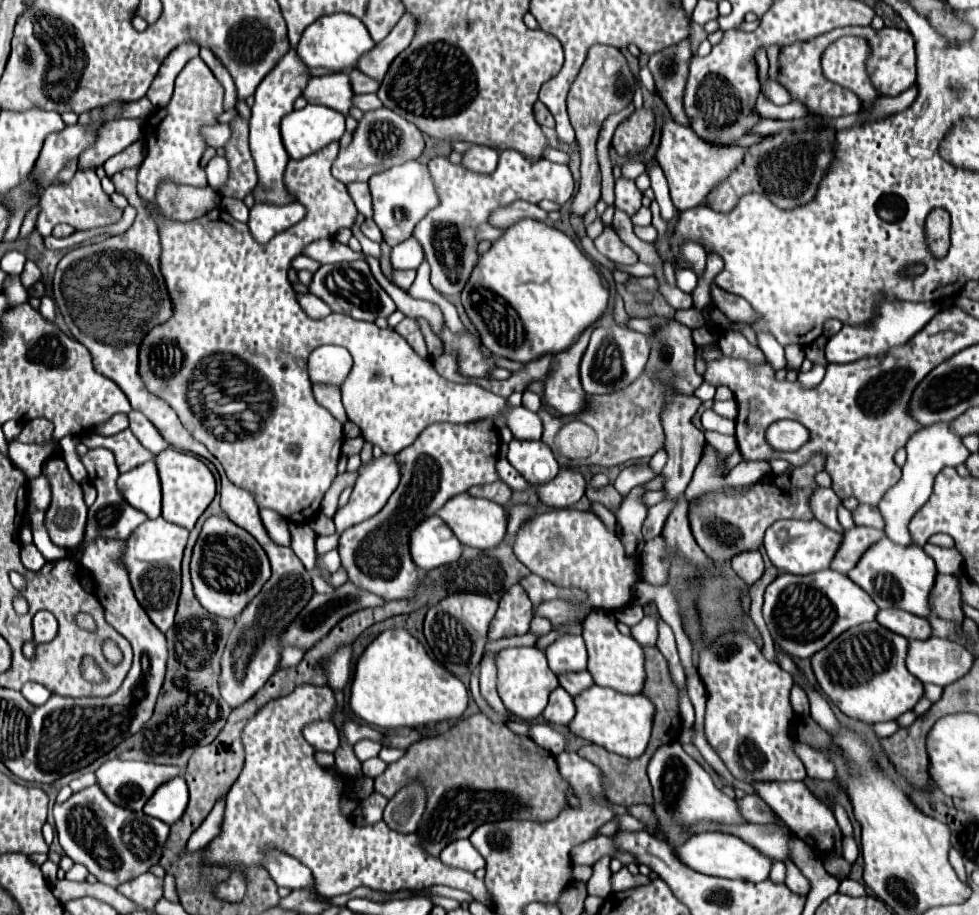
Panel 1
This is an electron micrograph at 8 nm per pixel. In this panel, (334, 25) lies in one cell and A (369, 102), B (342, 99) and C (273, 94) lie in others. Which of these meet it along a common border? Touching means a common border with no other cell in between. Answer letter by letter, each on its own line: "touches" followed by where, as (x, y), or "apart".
A: apart
B: touches (339, 73)
C: touches (300, 57)

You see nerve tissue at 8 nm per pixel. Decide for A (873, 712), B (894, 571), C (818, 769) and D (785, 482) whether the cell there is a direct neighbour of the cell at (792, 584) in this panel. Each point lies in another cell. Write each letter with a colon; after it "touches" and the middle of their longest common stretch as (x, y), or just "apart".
A: touches (843, 633)
B: touches (865, 591)
C: apart
D: apart

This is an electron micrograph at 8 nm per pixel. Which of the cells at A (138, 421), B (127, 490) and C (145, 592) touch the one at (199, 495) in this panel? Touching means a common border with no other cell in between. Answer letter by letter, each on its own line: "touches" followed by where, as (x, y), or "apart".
A: touches (162, 450)
B: touches (160, 485)
C: touches (174, 523)

